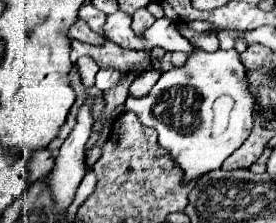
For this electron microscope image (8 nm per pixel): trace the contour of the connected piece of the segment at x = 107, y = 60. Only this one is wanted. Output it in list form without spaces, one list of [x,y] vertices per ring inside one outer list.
[[[72,40],[72,62],[80,56],[90,56],[100,68],[114,68],[122,74],[142,76],[148,70],[172,70],[172,52],[166,52],[162,58],[152,58],[150,50],[128,50],[114,42],[106,42],[104,46],[92,46],[78,40]]]

